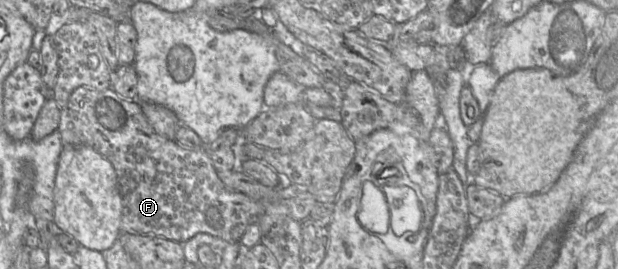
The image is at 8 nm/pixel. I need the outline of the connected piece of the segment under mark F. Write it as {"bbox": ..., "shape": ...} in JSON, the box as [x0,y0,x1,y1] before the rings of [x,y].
{"bbox":[57,86,318,244],"shape":[[[79,86],[73,90],[66,106],[60,110],[57,129],[62,146],[89,146],[112,164],[122,202],[120,232],[156,235],[181,244],[198,233],[206,233],[228,243],[240,243],[247,227],[258,223],[265,211],[284,214],[303,222],[310,217],[311,211],[318,204],[307,188],[286,182],[276,188],[270,201],[256,201],[243,193],[228,189],[219,178],[207,147],[188,149],[174,140],[158,135],[144,116],[140,104],[139,101],[123,99],[111,87],[96,90]]]}

